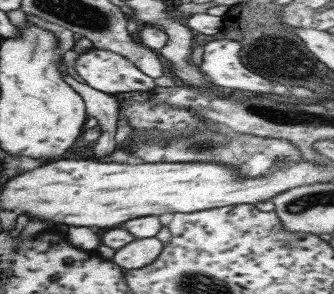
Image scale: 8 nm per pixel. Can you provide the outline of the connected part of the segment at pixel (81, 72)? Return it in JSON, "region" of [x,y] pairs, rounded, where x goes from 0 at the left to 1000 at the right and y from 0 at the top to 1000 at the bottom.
{"region":[[[275,163],[254,184],[231,184],[216,228],[272,303],[338,327],[404,310],[440,313],[464,296],[452,262],[404,231],[392,207],[317,167]]]}

